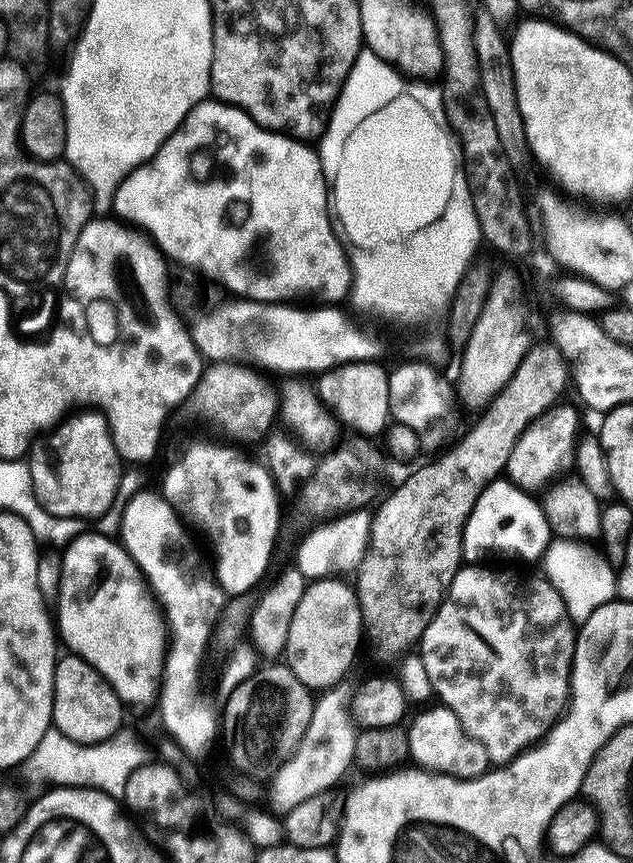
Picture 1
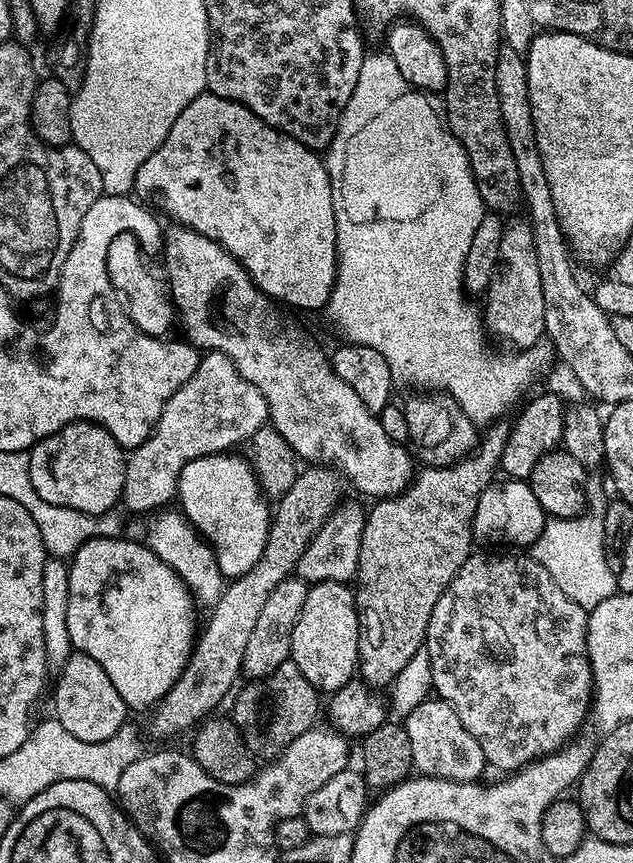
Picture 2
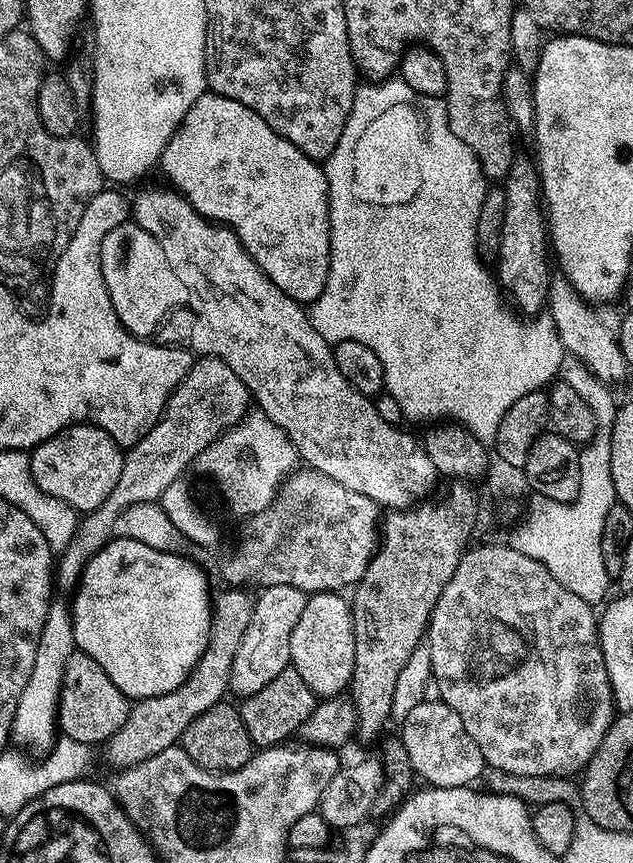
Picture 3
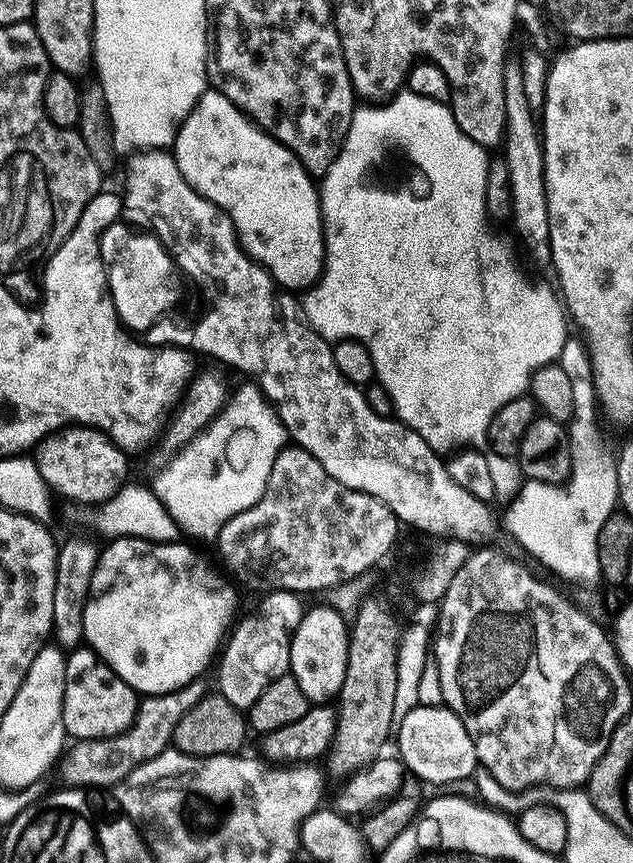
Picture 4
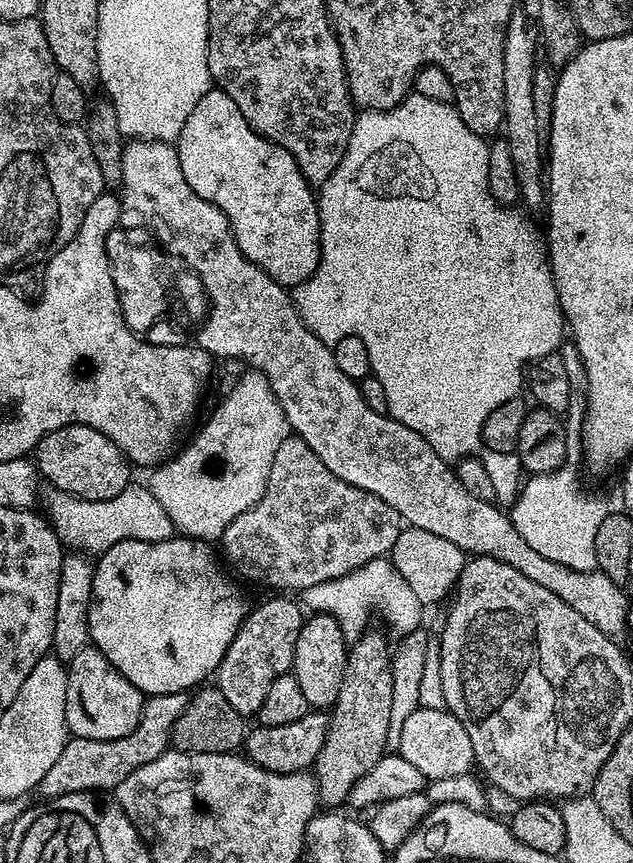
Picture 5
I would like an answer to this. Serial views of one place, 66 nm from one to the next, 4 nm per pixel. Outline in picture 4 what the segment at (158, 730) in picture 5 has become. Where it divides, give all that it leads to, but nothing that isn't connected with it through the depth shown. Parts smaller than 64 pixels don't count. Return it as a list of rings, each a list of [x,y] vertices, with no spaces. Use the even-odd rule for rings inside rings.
[[[207,679],[191,680],[173,692],[161,696],[143,697],[136,705],[136,717],[131,728],[127,728],[117,736],[107,736],[101,740],[82,740],[71,745],[62,760],[62,772],[65,785],[73,788],[87,788],[89,790],[108,790],[120,783],[130,770],[142,766],[142,762],[150,762],[158,754],[162,754],[172,744],[172,735],[182,722],[186,710],[209,695]]]

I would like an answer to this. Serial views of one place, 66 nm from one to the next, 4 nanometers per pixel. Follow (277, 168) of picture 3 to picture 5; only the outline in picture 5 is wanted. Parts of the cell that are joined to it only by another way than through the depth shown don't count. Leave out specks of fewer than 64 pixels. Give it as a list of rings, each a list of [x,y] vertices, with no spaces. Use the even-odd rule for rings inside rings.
[[[219,90],[208,91],[194,106],[190,118],[186,118],[186,122],[182,126],[182,134],[180,139],[175,141],[174,147],[180,159],[182,174],[186,174],[186,182],[190,182],[194,194],[206,198],[206,202],[210,202],[218,210],[222,210],[222,214],[226,214],[228,225],[232,227],[232,233],[236,235],[238,246],[246,259],[255,262],[267,276],[274,278],[276,284],[295,286],[304,283],[305,280],[312,279],[312,275],[316,273],[316,268],[320,264],[320,210],[318,207],[318,196],[314,191],[313,185],[309,184],[308,179],[302,174],[302,170],[298,170],[298,162],[294,162],[294,158],[285,148],[271,144],[266,137],[259,136],[246,122],[246,118],[242,118],[242,110],[238,110],[238,106],[234,106],[234,102],[230,97]]]

